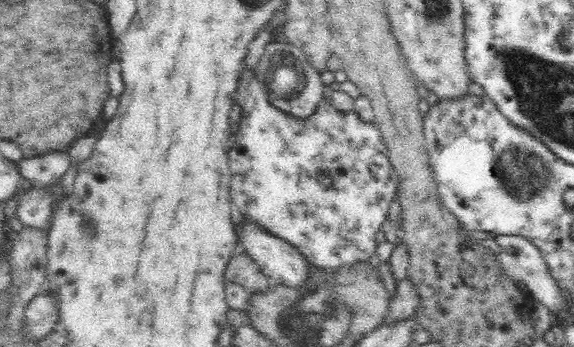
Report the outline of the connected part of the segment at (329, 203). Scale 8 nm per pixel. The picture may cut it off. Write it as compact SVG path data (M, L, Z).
M247 69L244 72L241 83L239 83L239 89L237 89L236 103L241 104L243 115L241 115L240 131L236 133L236 143L228 151L230 172L232 173L230 199L234 209L245 214L247 218L251 218L257 224L265 226L267 230L271 230L275 235L291 242L303 254L308 264L313 264L313 266L330 267L334 270L339 270L347 265L351 265L351 263L355 263L355 261L359 261L359 259L362 259L362 261L369 260L377 247L377 242L375 242L376 233L388 215L389 204L393 201L395 193L397 193L399 183L394 167L388 158L387 146L378 127L373 122L363 123L354 109L351 111L338 110L331 104L329 97L319 101L315 111L307 117L295 117L288 114L270 102L268 92L264 89L260 79L247 72Z

